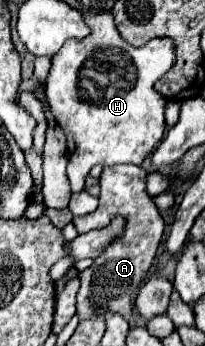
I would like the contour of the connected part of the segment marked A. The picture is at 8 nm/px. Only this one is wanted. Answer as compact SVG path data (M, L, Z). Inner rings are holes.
M116 165L116 167L104 167L100 175L100 205L94 213L88 213L84 217L74 217L72 223L76 223L78 233L88 233L92 229L104 229L110 225L110 221L116 215L124 217L124 233L122 237L114 239L104 253L94 259L94 265L90 269L82 271L82 285L78 291L78 319L86 321L90 317L106 317L106 305L108 311L122 315L126 321L132 317L132 295L136 289L144 283L148 269L152 265L152 259L156 255L156 249L162 241L164 223L162 217L152 203L152 199L146 193L146 169L138 165Z

